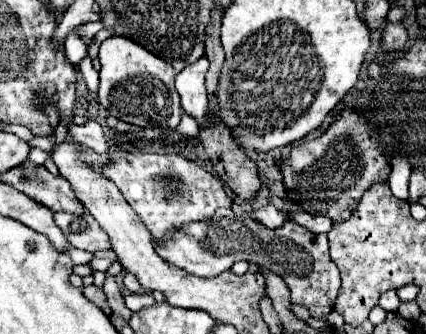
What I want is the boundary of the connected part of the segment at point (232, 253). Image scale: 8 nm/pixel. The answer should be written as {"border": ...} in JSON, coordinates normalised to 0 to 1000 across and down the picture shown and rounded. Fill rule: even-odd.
{"border":[[[514,623],[495,659],[481,665],[448,665],[434,671],[434,683],[425,683],[420,695],[411,695],[406,707],[397,707],[392,719],[383,719],[378,731],[364,725],[369,760],[383,778],[397,778],[401,790],[458,820],[458,826],[477,826],[477,832],[505,832],[519,814],[538,808],[556,778],[575,778],[585,784],[594,802],[622,802],[650,826],[660,826],[669,838],[669,850],[683,868],[683,898],[688,910],[711,910],[730,928],[730,940],[739,952],[768,946],[782,928],[800,838],[796,838],[796,808],[782,790],[782,778],[772,772],[772,731],[768,731],[768,707],[763,701],[739,701],[730,689],[721,689],[716,677],[702,677],[692,665],[669,665],[664,677],[636,689],[627,677],[617,677],[603,659],[589,659],[575,647],[575,635],[561,635],[552,623]]]}

